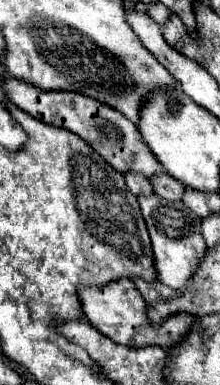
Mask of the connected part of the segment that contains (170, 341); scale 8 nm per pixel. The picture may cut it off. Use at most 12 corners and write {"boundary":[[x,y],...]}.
{"boundary":[[131,279],[79,285],[87,321],[127,347],[171,349],[193,325],[175,313],[161,325]]}

